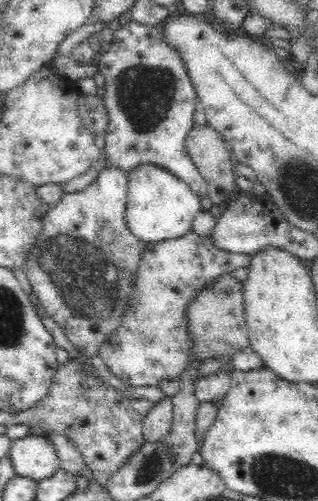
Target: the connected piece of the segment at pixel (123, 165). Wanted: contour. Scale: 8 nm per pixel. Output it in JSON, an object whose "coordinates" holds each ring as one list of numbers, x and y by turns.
{"coordinates":[[134,21,121,25,113,32,108,52,100,55,98,59,99,72,105,78,105,91,102,97,109,118,102,148,106,153,106,167,116,165,128,173,140,164,155,164,175,174,198,197,206,196,208,183,196,168,185,147,185,138,194,126,193,114,198,106,196,91,180,52,166,41,164,29]]}

